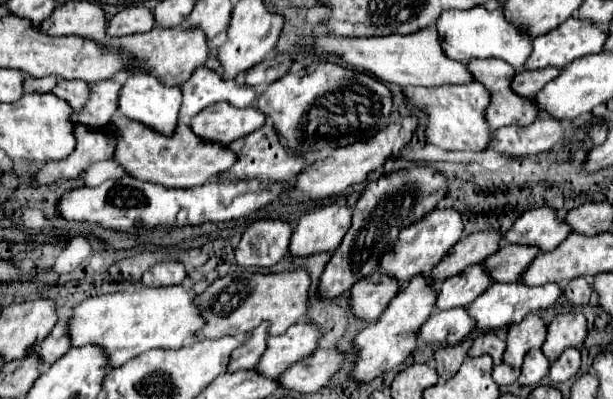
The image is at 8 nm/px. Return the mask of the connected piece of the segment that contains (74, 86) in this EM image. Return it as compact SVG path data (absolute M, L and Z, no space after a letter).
M60 79L58 85L52 89L54 95L68 101L74 111L82 111L88 97L90 97L90 85L82 83L80 79Z

